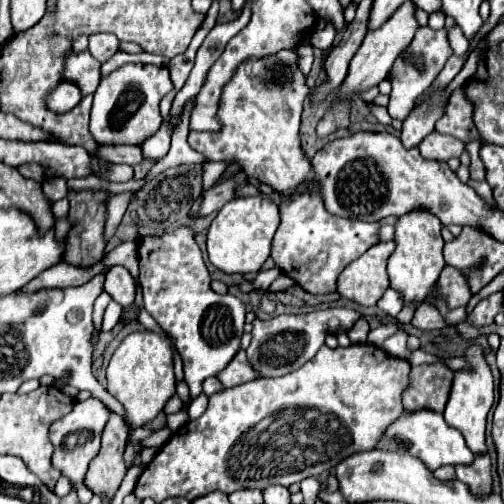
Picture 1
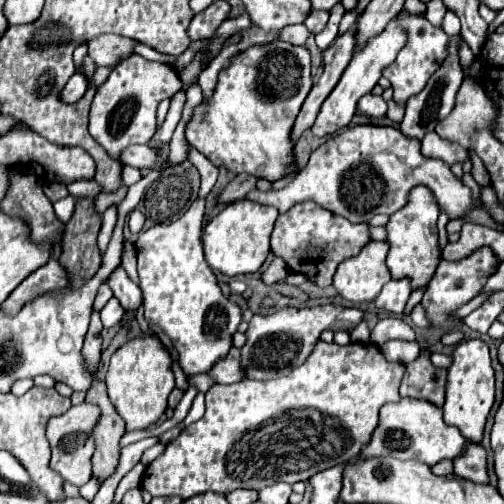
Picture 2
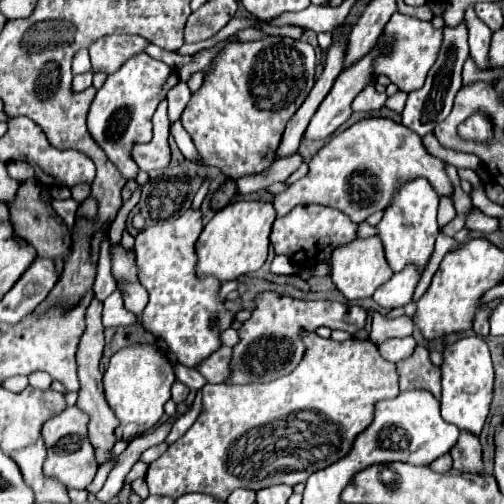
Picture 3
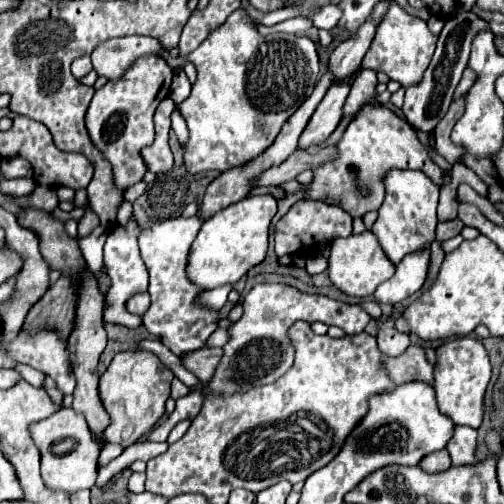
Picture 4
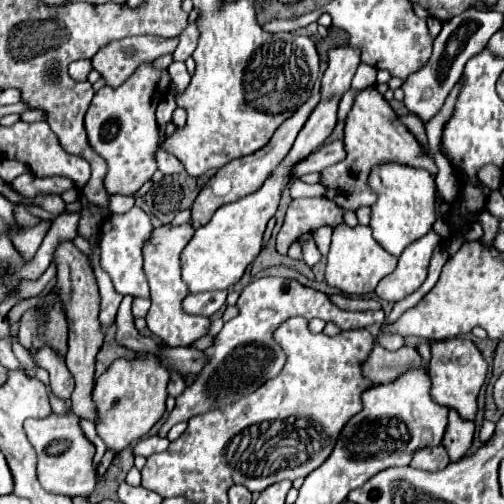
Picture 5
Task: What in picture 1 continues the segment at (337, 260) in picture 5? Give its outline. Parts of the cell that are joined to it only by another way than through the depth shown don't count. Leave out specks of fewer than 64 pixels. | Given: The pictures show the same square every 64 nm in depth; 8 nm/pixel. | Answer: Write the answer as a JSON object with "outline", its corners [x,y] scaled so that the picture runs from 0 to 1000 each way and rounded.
{"outline":[[[750,480],[706,520],[694,520],[671,548],[671,583],[718,607],[742,607],[774,567],[766,520],[778,492],[778,480]]]}

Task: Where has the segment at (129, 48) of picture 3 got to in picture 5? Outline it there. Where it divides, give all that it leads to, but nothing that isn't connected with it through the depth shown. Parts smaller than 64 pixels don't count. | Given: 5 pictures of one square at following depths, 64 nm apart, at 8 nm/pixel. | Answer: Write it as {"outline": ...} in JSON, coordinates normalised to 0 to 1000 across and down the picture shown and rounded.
{"outline":[[[262,71],[226,79],[183,115],[183,131],[187,139],[222,139],[222,151],[210,151],[206,159],[214,171],[230,175],[246,167],[278,127],[302,123],[325,107],[341,107],[349,91],[353,75],[317,71]]]}

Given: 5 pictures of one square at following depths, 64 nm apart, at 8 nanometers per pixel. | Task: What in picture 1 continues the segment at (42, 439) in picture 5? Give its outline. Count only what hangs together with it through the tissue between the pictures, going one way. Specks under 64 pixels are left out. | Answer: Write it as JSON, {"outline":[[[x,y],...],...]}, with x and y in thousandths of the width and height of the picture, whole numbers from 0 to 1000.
{"outline":[[[175,790],[167,798],[155,798],[143,817],[135,817],[127,829],[103,837],[99,845],[99,877],[107,885],[103,901],[103,925],[123,937],[143,960],[159,964],[167,956],[167,944],[175,937],[179,913],[194,897],[194,865],[214,833],[214,810],[194,790]]]}

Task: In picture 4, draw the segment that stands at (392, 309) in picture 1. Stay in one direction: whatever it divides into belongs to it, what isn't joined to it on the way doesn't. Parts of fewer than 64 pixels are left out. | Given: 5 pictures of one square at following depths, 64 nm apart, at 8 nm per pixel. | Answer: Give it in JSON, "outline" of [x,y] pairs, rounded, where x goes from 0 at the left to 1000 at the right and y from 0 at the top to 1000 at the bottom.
{"outline":[[[833,492],[817,504],[806,504],[798,520],[786,528],[786,544],[746,571],[742,579],[746,599],[790,603],[802,591],[817,587],[825,575],[833,575],[845,556],[849,520],[853,520],[853,492]]]}

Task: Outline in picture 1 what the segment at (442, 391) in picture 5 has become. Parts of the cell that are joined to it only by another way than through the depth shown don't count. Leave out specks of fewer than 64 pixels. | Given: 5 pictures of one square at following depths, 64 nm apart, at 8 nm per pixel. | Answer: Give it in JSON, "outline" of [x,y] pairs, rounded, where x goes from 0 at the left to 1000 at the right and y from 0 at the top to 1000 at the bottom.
{"outline":[[[933,683],[921,694],[921,714],[929,718],[933,734],[909,734],[901,738],[901,754],[897,754],[897,774],[893,774],[893,790],[881,813],[881,833],[917,857],[929,889],[940,901],[956,901],[964,897],[964,881],[960,881],[960,857],[964,857],[964,825],[968,813],[976,810],[980,798],[980,762],[976,762],[976,738],[972,726],[964,718],[960,706],[960,690],[952,683]]]}

